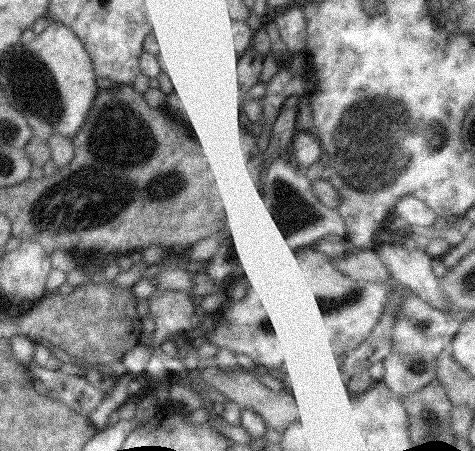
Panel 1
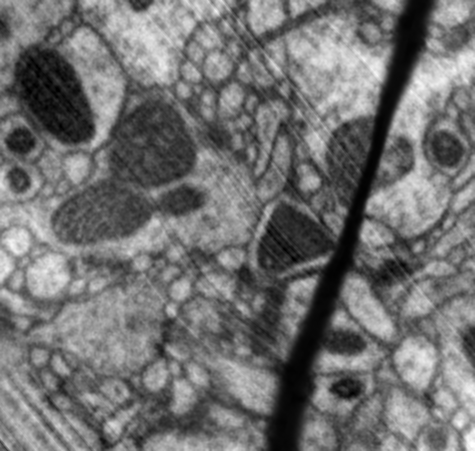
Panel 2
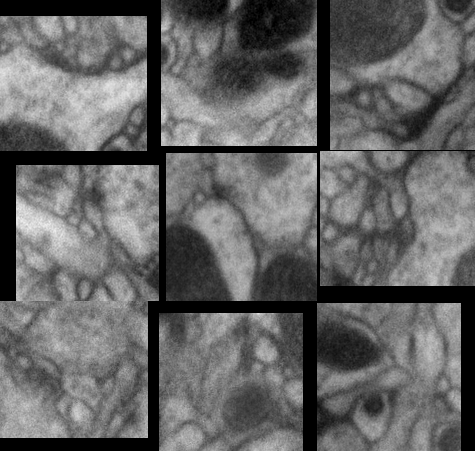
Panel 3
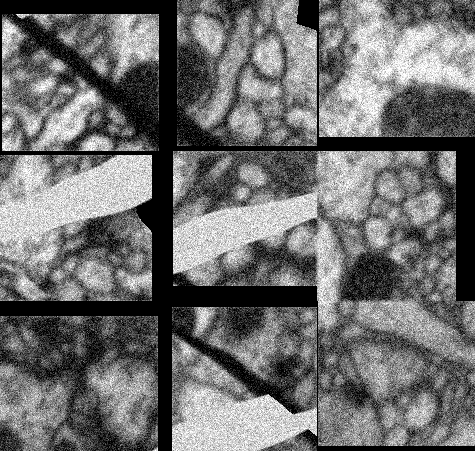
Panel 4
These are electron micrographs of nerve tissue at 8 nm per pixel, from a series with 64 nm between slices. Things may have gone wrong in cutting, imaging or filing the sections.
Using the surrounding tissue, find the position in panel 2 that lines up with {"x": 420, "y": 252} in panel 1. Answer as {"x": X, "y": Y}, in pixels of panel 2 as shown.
{"x": 362, "y": 271}

